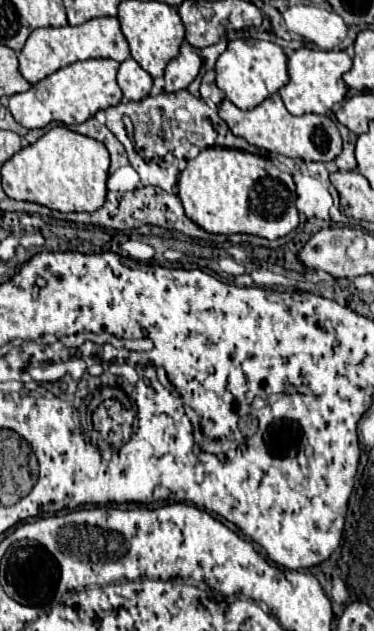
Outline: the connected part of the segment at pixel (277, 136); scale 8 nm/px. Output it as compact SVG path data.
M280 95L268 97L264 103L250 111L240 111L236 105L232 105L228 99L222 101L220 105L220 117L228 123L230 131L238 137L244 137L248 143L266 149L270 153L280 153L292 159L302 159L302 161L332 161L340 155L342 151L342 137L338 127L332 123L330 117L326 115L302 115L294 117L288 113L284 107Z

